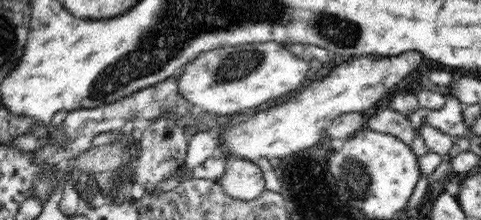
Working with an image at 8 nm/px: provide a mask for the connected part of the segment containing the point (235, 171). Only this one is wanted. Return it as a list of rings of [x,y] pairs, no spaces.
[[[232,158],[223,175],[218,182],[233,199],[252,201],[267,190],[265,173],[254,162]]]

